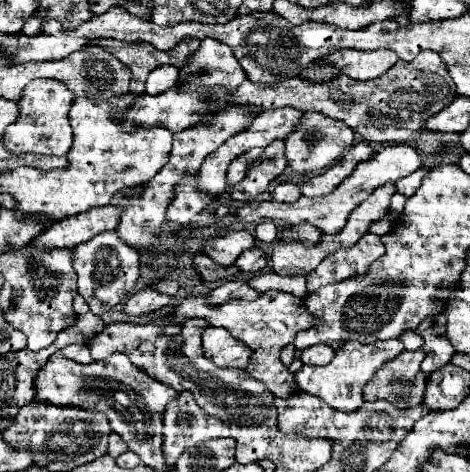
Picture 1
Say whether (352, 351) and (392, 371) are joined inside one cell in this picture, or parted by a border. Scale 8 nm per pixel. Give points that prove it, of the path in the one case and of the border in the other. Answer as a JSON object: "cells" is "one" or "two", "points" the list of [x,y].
{"cells":"two","points":[[365,402],[363,390],[366,388],[366,385],[372,380],[378,369],[381,369],[388,361],[393,361],[394,357],[402,353],[405,348]]}

